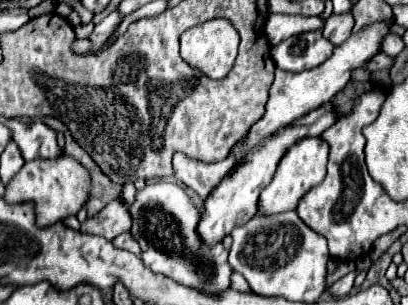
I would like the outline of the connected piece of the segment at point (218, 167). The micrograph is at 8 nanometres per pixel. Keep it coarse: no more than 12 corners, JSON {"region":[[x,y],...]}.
{"region":[[173,156],[175,178],[203,200],[231,172],[231,156],[213,164]]}

